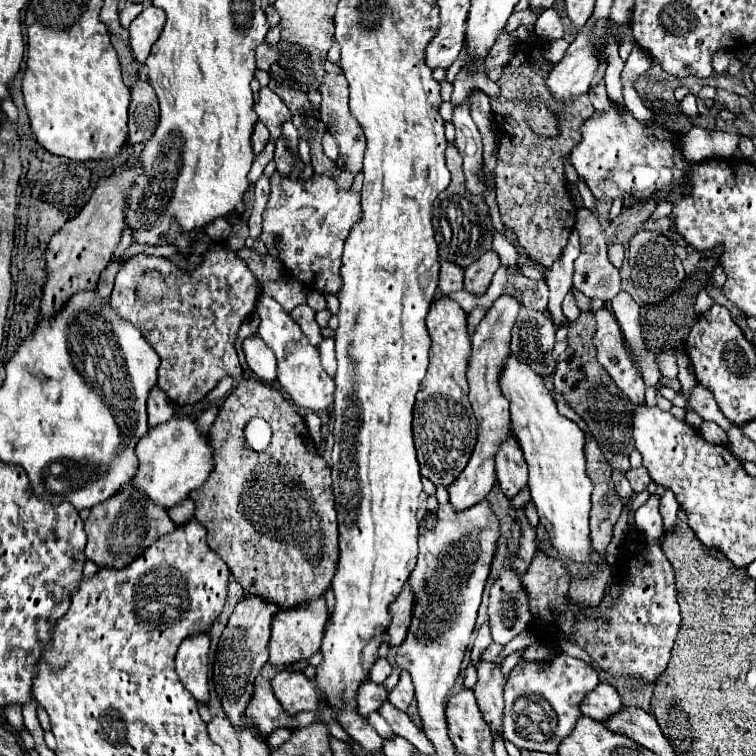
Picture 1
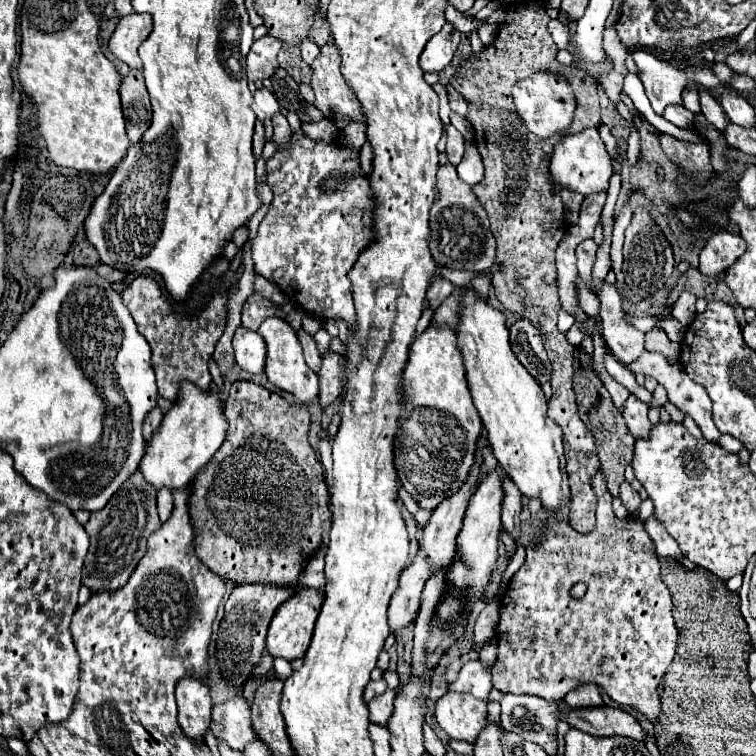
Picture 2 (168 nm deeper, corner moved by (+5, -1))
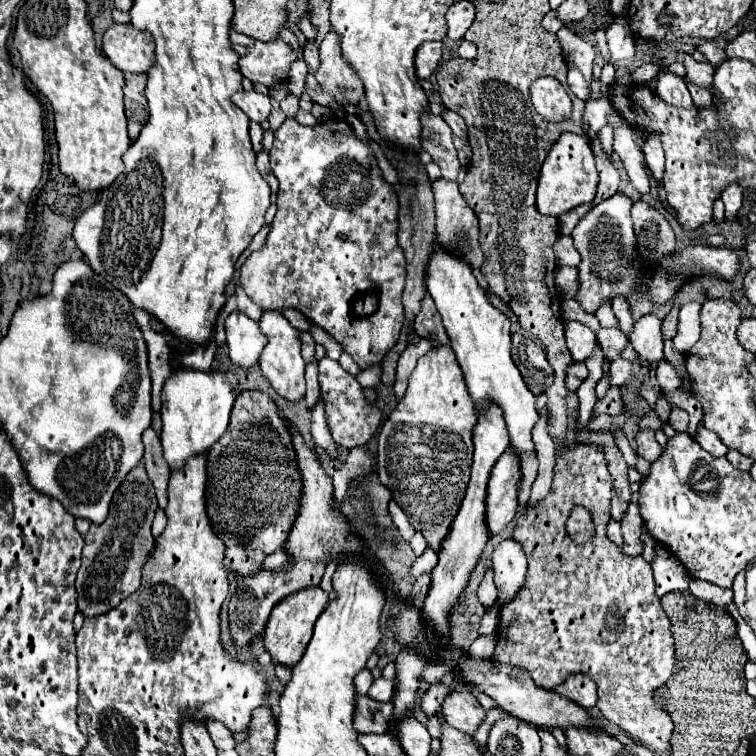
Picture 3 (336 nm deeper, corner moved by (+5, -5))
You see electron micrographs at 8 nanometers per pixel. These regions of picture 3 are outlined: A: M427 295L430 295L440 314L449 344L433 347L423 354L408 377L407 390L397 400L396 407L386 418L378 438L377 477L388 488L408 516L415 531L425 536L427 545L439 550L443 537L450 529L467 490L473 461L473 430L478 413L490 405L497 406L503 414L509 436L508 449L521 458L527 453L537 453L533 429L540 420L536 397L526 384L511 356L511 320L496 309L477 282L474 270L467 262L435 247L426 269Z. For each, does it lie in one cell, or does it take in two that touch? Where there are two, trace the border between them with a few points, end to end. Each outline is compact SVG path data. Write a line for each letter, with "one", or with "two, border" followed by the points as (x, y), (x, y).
A: two, border (449, 344), (461, 369), (473, 408), (477, 413)

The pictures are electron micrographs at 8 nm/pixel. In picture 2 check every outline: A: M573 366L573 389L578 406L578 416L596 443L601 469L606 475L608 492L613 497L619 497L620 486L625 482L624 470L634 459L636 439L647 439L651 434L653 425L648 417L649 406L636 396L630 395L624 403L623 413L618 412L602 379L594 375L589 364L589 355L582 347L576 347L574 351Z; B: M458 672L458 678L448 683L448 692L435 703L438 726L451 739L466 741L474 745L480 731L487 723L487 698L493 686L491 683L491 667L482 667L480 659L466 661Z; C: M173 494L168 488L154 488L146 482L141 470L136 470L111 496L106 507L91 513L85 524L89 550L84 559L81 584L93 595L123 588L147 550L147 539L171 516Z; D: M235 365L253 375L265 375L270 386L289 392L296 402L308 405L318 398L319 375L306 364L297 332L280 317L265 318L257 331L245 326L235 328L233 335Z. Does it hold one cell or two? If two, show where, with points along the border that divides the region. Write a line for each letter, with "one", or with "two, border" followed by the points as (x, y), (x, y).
A: two, border (623, 413), (622, 417), (627, 430), (635, 439)
B: two, border (448, 691), (467, 692), (486, 700)
C: two, border (157, 489), (156, 510), (162, 523)
D: two, border (257, 331), (264, 340), (266, 348), (264, 373)

